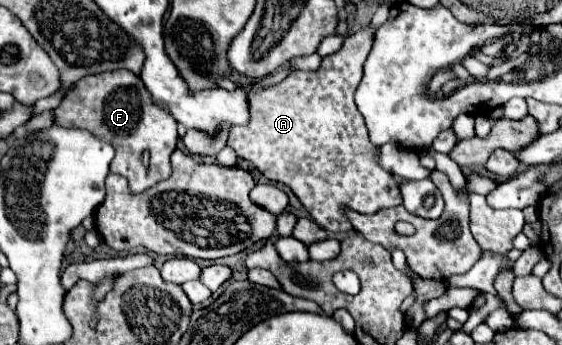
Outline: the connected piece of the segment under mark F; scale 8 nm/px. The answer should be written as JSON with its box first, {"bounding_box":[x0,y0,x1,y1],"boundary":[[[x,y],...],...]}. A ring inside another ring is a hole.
{"bounding_box":[51,69,177,193],"boundary":[[[127,69],[105,71],[81,77],[63,97],[61,105],[51,111],[55,125],[67,129],[85,129],[95,137],[113,145],[115,157],[111,173],[119,173],[129,181],[131,193],[143,193],[159,181],[171,177],[171,153],[177,145],[177,121],[151,101],[143,81]],[[143,151],[149,151],[149,165],[143,165]]]}

